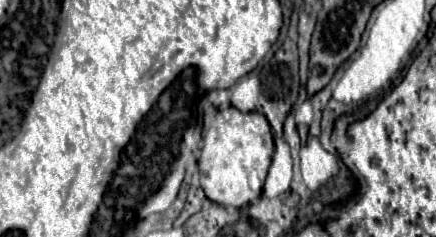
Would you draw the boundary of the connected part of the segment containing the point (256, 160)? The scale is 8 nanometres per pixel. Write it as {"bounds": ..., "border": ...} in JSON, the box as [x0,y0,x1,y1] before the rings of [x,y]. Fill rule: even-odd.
{"bounds":[199,104,273,208],"border":[[[207,104],[203,126],[203,152],[199,158],[201,188],[205,190],[205,196],[225,208],[241,208],[243,204],[257,200],[263,192],[273,150],[273,132],[263,114],[243,114],[233,106],[227,110],[217,110]]]}

